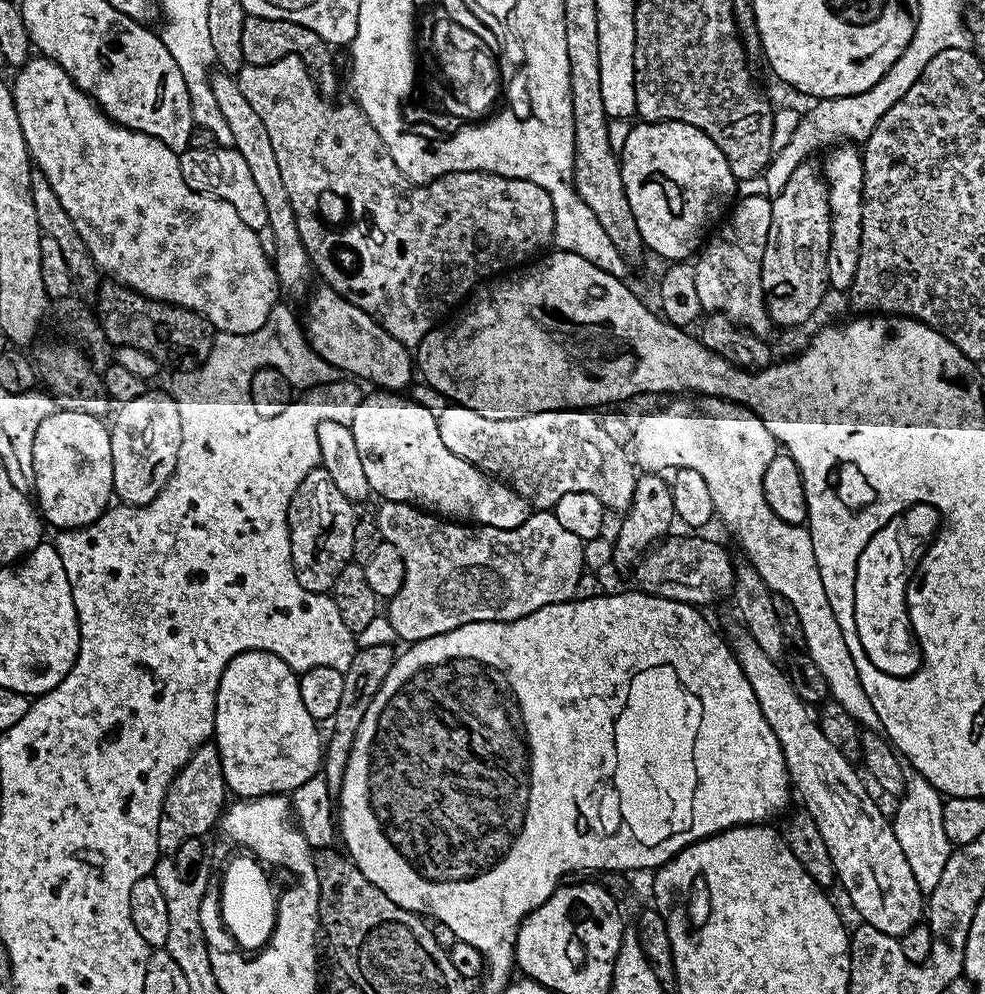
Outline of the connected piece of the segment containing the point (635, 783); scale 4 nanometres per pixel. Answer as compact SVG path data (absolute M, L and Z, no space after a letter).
M631 590L631 591L632 591L632 592L616 592L616 593L614 593L614 594L613 594L613 596L592 596L592 597L590 597L590 598L589 598L589 600L580 600L580 599L581 599L581 598L573 598L573 599L570 599L570 600L567 600L567 602L565 602L565 603L564 603L564 604L551 604L551 605L550 605L550 606L542 606L542 610L534 610L534 614L526 614L526 615L525 615L525 616L523 616L523 617L522 617L522 618L518 618L518 619L517 619L517 620L491 620L491 621L490 621L490 622L470 622L470 623L469 623L469 624L467 624L467 625L466 625L466 626L458 626L458 627L457 627L457 628L455 628L455 629L454 629L454 630L450 630L450 631L449 631L449 632L447 632L447 633L446 633L446 634L438 634L438 635L437 635L437 636L435 636L435 637L434 637L434 638L426 638L426 639L425 639L425 640L418 640L418 641L415 641L415 642L412 642L412 643L409 643L409 644L408 644L408 645L407 645L407 647L405 647L405 648L408 648L408 649L406 649L406 650L405 650L405 652L403 652L403 651L401 651L401 652L400 652L400 653L399 653L399 655L397 655L397 657L396 657L396 661L395 661L395 662L394 662L394 666L393 666L393 667L392 667L392 669L391 669L391 670L390 670L390 674L386 674L386 682L382 682L382 690L378 690L378 694L374 694L374 702L370 702L370 710L366 710L366 718L362 718L362 726L358 726L358 738L354 738L354 750L350 750L350 762L346 762L346 774L345 774L345 775L344 775L344 777L343 777L343 778L342 778L342 786L341 786L341 787L340 787L340 791L339 791L339 793L338 793L338 836L339 836L339 839L340 839L340 840L341 840L341 838L342 838L342 839L344 839L344 845L342 845L342 848L343 848L343 851L344 851L344 852L345 852L345 853L347 853L347 855L348 855L348 856L349 856L349 857L350 857L350 859L351 859L351 860L352 860L352 861L353 861L353 863L355 863L355 864L356 864L356 866L357 866L357 868L358 868L358 870L360 870L360 871L361 871L361 872L362 872L362 874L364 874L364 875L365 875L365 876L366 876L366 878L367 878L367 879L369 879L369 880L370 880L370 882L372 882L372 883L373 883L373 884L374 884L374 886L378 886L378 889L379 889L379 890L382 890L382 893L384 893L384 894L386 894L386 897L387 897L387 898L390 898L390 900L391 900L391 902L396 902L396 903L397 903L397 904L398 904L398 906L400 906L400 907L404 907L404 908L405 908L405 910L406 910L406 911L410 911L410 912L415 912L415 913L416 913L416 914L417 914L417 916L419 916L419 917L423 917L423 918L425 918L425 917L428 917L428 916L433 916L433 917L434 917L434 918L438 918L438 921L439 921L439 922L446 922L446 924L447 924L447 925L448 925L448 926L450 926L450 928L451 928L451 929L452 929L452 930L454 930L454 934L456 934L456 935L457 935L457 938L458 938L458 940L461 940L461 941L462 941L462 942L466 942L466 943L467 943L467 944L469 944L469 945L470 945L470 946L474 946L474 947L475 947L475 948L477 948L477 950L478 950L478 951L479 951L479 952L480 952L480 954L481 954L481 957L483 957L483 959L484 959L484 960L485 960L485 961L486 961L486 964L487 964L487 967L488 967L488 964L489 964L489 966L490 966L490 967L492 967L492 968L493 968L493 970L494 970L494 971L496 971L496 972L508 972L508 971L510 971L510 970L511 970L511 971L513 971L513 968L514 968L514 961L515 961L515 959L516 959L516 935L517 935L517 934L518 934L518 930L519 930L519 929L520 929L520 924L521 924L521 923L522 923L522 922L523 922L523 920L525 920L525 918L527 918L527 916L529 916L529 915L530 915L530 914L531 914L531 913L532 913L532 909L534 909L534 908L537 908L537 907L538 907L538 906L542 906L542 902L546 902L546 901L547 901L547 900L549 900L549 899L550 899L550 898L551 898L551 896L552 896L552 894L553 894L553 892L555 892L555 891L556 891L556 889L557 889L557 888L559 888L559 887L561 887L561 884L562 884L562 881L563 881L563 880L564 880L564 879L565 879L565 877L564 877L564 878L563 878L563 876L564 876L564 875L566 875L566 874L567 874L567 872L580 872L580 871L582 871L582 870L583 870L583 868L596 868L596 869L595 869L595 870L603 870L603 871L606 871L606 872L623 872L623 873L627 873L627 872L628 872L628 871L629 871L629 869L628 869L628 868L652 868L652 869L651 869L651 870L656 870L656 869L659 869L659 867L660 867L660 865L661 865L661 864L667 864L667 863L668 863L668 861L669 861L669 860L671 860L671 859L672 859L672 857L673 857L673 856L676 856L676 855L677 855L677 854L679 854L679 852L681 852L681 850L682 850L682 849L683 849L683 848L686 848L686 847L688 847L688 845L689 845L689 844L691 844L691 843L693 843L693 842L695 842L695 841L698 841L698 840L705 840L705 839L706 839L706 837L708 837L708 836L715 836L715 835L716 835L716 833L718 833L718 832L725 832L725 830L727 830L727 828L739 828L739 827L740 827L740 825L741 825L741 824L759 824L759 823L761 823L761 822L768 822L768 821L771 821L771 819L770 819L770 818L771 818L771 816L776 816L776 815L778 815L778 814L779 814L779 812L780 812L780 811L782 811L782 810L783 810L783 808L784 808L784 807L786 807L786 806L787 806L787 804L788 804L788 792L789 792L789 796L790 796L790 781L789 781L789 779L788 779L788 771L787 771L787 770L786 770L786 766L785 766L785 765L784 765L784 755L783 755L783 754L782 754L782 746L781 746L781 745L780 745L780 743L779 743L779 742L778 742L778 738L774 738L774 730L770 730L770 725L768 725L768 723L767 723L767 722L766 722L766 718L762 718L762 710L761 710L761 709L760 709L760 707L759 707L759 706L758 706L758 702L757 702L757 701L756 701L756 699L755 699L755 698L754 698L754 690L750 690L750 682L749 682L749 681L748 681L748 679L747 679L747 678L746 678L746 674L745 674L745 673L744 673L744 671L743 671L743 670L742 670L742 666L741 666L741 665L740 665L740 664L739 664L739 662L737 662L737 660L736 660L736 656L735 656L735 654L734 654L734 653L732 653L732 649L731 649L731 647L730 647L730 644L729 644L729 641L728 641L728 640L727 640L727 639L725 639L725 637L724 637L724 640L723 640L723 638L722 638L722 637L720 637L720 636L719 636L719 634L718 634L718 633L716 633L716 632L715 632L715 630L714 630L714 629L712 629L712 624L711 624L711 622L710 622L710 621L708 621L708 620L707 620L707 618L706 618L706 617L704 617L704 616L703 616L703 614L702 614L702 613L700 613L700 612L703 612L703 611L701 611L701 609L700 609L700 608L699 608L699 607L696 607L696 606L693 606L693 605L690 605L690 604L683 604L683 603L682 603L682 602L678 602L678 601L677 601L677 600L671 600L671 599L670 599L670 598L662 598L662 597L661 597L661 596L652 596L652 595L651 595L651 594L650 594L650 593L648 593L648 592L642 592L642 591L639 591L639 590Z

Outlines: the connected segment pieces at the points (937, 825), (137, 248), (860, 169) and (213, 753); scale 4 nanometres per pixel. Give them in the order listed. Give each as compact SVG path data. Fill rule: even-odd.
M912 774L907 777L906 795L900 802L896 808L896 817L893 815L890 820L894 838L898 838L898 846L902 846L906 862L910 862L914 882L918 882L920 891L927 894L934 890L934 886L938 886L942 869L945 868L954 847L946 838L946 830L942 827L944 800L941 793L937 792L936 787L926 778Z
M36 54L33 55L26 63L19 65L18 71L20 72L16 76L16 80L11 81L12 85L12 97L14 98L14 106L18 110L18 123L22 125L22 138L26 138L26 146L28 152L32 156L32 163L42 173L45 178L50 182L50 186L54 190L54 194L58 194L58 202L62 202L62 207L66 209L66 214L70 214L70 218L74 218L74 227L78 229L78 234L82 234L82 242L86 242L86 246L90 250L90 254L94 258L96 267L100 269L101 273L107 274L108 272L113 281L119 282L126 288L132 288L135 292L140 292L143 296L147 296L149 300L164 300L167 304L181 304L183 308L193 308L195 312L201 312L208 321L211 322L213 329L219 330L221 333L227 334L233 332L234 334L250 334L254 330L258 330L266 322L266 318L270 314L270 310L278 302L278 285L276 283L276 270L273 261L270 259L269 253L266 251L266 244L262 239L261 233L250 230L250 226L246 226L246 222L242 222L242 218L238 218L238 210L234 210L234 206L230 206L230 202L225 200L219 200L216 196L209 196L206 192L195 192L190 190L190 186L186 186L186 182L182 178L182 170L180 169L180 158L177 153L170 150L170 146L163 144L158 138L153 136L147 136L141 132L135 132L120 124L116 124L115 121L106 117L105 113L97 107L95 100L92 100L86 93L84 93L77 84L73 82L66 70L62 70L62 66L58 66L52 60L46 59L46 57Z
M840 146L822 168L822 175L828 185L828 205L832 211L832 233L830 234L830 250L826 270L828 271L829 289L837 288L847 293L854 282L854 274L858 274L858 258L860 257L860 239L862 238L862 202L864 201L864 161L861 153L852 146Z
M215 743L203 744L188 759L186 766L180 768L180 773L172 780L168 788L158 822L158 846L161 853L176 853L178 846L182 846L186 838L207 837L207 832L217 827L226 807L224 796L228 795L229 790L222 774L220 751L216 749Z

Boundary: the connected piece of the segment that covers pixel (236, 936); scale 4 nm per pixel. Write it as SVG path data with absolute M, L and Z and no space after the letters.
M251 854L236 856L224 868L224 881L218 885L220 893L220 913L228 935L241 949L259 950L268 942L276 926L278 896L272 893L272 884L268 881L265 865Z

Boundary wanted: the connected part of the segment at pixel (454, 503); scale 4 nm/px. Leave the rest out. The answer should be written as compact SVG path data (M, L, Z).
M400 394L365 395L354 410L350 425L354 442L358 442L358 454L362 454L362 466L366 473L366 482L370 482L373 493L381 501L393 500L403 504L414 504L417 508L433 513L441 518L451 518L456 522L485 524L495 528L517 528L526 522L530 515L530 505L505 481L493 478L487 472L481 472L475 464L450 454L442 446L442 434L438 434L437 413L424 405L405 398Z

